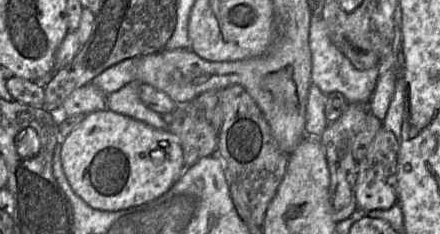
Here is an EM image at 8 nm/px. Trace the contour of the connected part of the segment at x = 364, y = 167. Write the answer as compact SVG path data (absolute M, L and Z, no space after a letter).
M382 125L375 135L367 155L358 162L355 182L357 210L370 211L389 209L397 203L397 158L399 141L389 129Z

